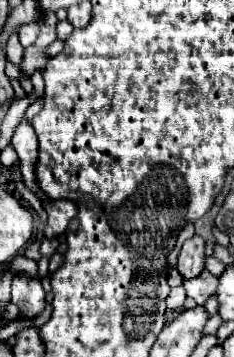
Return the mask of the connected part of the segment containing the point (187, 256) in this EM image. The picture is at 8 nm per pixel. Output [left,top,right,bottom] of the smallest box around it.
[176,235,204,279]

